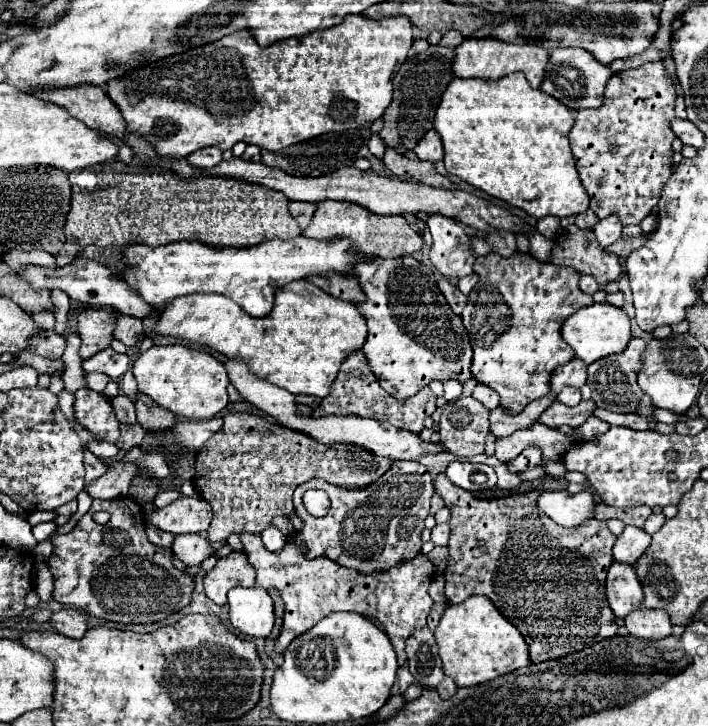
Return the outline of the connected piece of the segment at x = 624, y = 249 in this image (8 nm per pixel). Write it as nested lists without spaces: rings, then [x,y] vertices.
[[[633,235],[633,237],[627,237],[627,239],[619,239],[617,243],[609,245],[605,251],[611,253],[611,255],[617,255],[621,259],[627,259],[635,249],[639,249],[641,245],[645,245],[645,235]]]

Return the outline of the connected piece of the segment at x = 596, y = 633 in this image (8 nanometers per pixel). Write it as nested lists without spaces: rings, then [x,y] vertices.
[[[445,473],[437,475],[435,491],[451,509],[451,539],[449,539],[449,565],[445,569],[445,597],[453,603],[463,603],[473,593],[481,593],[507,617],[523,635],[529,647],[531,663],[559,659],[577,653],[589,645],[609,639],[617,629],[603,629],[615,621],[615,615],[605,595],[605,575],[613,563],[611,549],[615,535],[607,529],[605,521],[591,519],[583,529],[563,529],[539,511],[539,491],[515,493],[499,499],[477,499],[469,491],[453,485]]]

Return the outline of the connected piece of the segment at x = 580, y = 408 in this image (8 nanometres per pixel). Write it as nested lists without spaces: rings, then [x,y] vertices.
[[[583,399],[579,405],[575,405],[575,407],[565,407],[565,405],[561,405],[559,401],[553,405],[553,407],[549,407],[539,419],[537,419],[537,423],[541,423],[541,425],[547,425],[547,427],[557,427],[557,425],[569,425],[569,427],[579,427],[579,425],[583,425],[591,415],[593,415],[593,409],[595,409],[597,405],[591,401],[591,399]]]

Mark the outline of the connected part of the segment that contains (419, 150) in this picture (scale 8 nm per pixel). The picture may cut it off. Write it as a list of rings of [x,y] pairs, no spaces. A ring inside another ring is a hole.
[[[429,131],[427,137],[423,137],[423,141],[419,141],[419,145],[415,147],[415,153],[421,161],[431,161],[437,163],[443,159],[443,143],[441,137],[437,135],[437,131]]]

